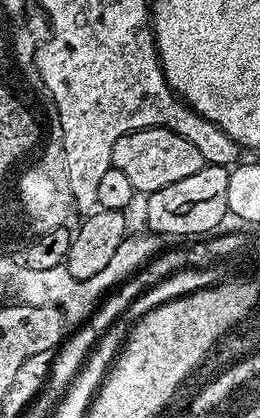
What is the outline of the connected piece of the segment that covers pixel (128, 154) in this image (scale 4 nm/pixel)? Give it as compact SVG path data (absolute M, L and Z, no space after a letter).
M155 127L126 133L126 137L118 137L118 142L114 144L112 166L122 169L122 173L130 180L130 185L134 185L137 193L151 193L166 185L174 185L174 181L191 177L205 165L202 153L198 153L198 149L194 149L194 145L186 141L186 137L170 129Z

